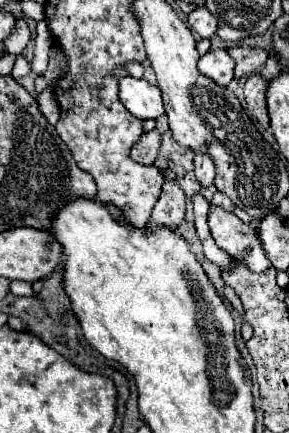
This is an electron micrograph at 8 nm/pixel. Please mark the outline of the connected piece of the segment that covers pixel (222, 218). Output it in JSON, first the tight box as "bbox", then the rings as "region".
{"bbox":[208,207,272,273],"region":[[[212,207],[208,225],[216,245],[226,251],[232,259],[244,263],[250,271],[264,273],[272,267],[270,259],[266,257],[266,251],[260,245],[258,233],[244,225],[236,215],[220,207]]]}

